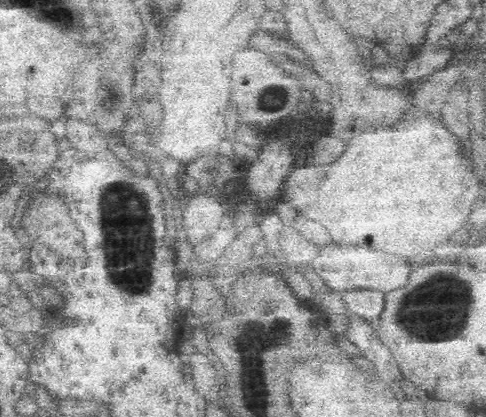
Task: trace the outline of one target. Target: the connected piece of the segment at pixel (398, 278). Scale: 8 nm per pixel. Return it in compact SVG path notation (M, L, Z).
M328 244L320 250L320 256L312 262L316 274L334 290L350 290L350 288L372 288L372 290L382 290L382 292L392 292L396 288L402 288L410 274L412 268L406 258L386 254L386 252L374 252L366 246L336 246Z

